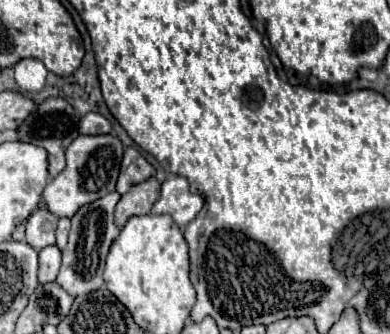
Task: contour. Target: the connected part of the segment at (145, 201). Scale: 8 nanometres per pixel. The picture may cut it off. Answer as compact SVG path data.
M155 177L133 185L131 191L125 193L115 207L117 227L121 229L125 225L125 221L133 215L147 215L151 211L153 203L159 199L159 189L161 189L161 183Z

